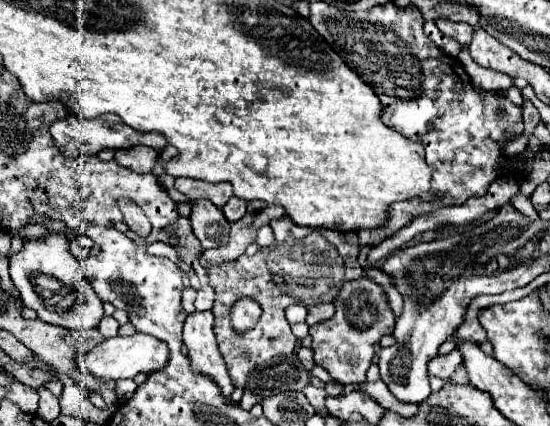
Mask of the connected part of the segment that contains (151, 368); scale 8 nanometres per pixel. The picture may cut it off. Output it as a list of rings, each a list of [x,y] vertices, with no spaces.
[[[134,334],[128,338],[114,336],[98,344],[90,354],[82,356],[82,364],[102,380],[120,380],[120,378],[134,378],[136,374],[152,374],[160,368],[166,368],[168,364],[168,344],[162,344],[162,340],[148,336],[148,334]]]

